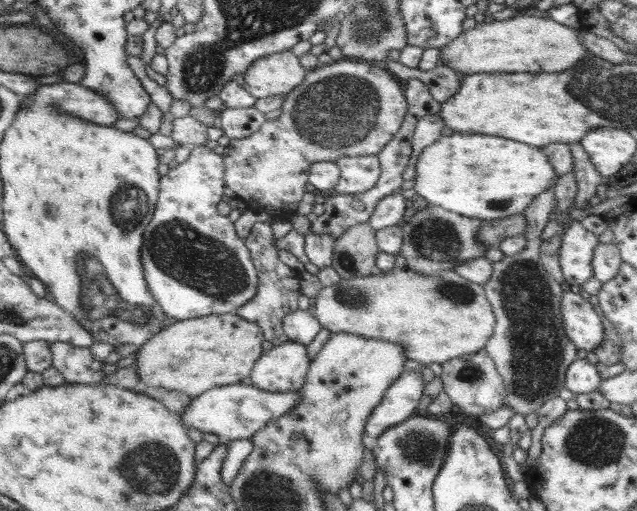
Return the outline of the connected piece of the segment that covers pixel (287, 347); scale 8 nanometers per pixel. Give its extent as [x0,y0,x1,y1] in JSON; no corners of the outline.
[249,341,310,392]

